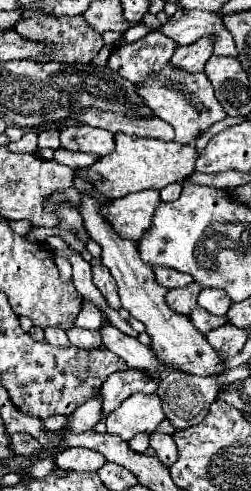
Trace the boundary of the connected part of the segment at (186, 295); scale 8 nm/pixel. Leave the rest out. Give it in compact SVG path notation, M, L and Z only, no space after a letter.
M191 282L185 288L171 290L167 294L167 302L171 308L175 308L179 314L191 314L191 310L197 306L197 296L201 292L201 286Z

